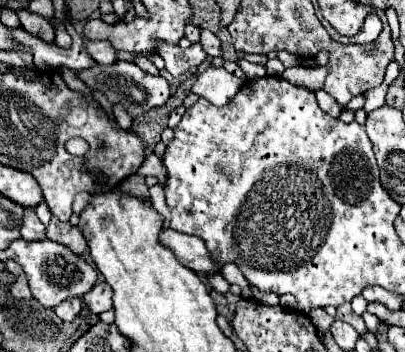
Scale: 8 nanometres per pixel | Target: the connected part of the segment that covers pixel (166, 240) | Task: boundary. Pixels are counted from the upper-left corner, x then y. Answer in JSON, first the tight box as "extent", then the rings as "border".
{"extent":[161,228,221,276],"border":[[[169,228],[169,230],[161,232],[161,242],[167,248],[171,248],[173,254],[177,256],[177,260],[181,264],[185,264],[187,268],[191,268],[193,272],[201,272],[205,276],[221,272],[221,268],[213,262],[211,254],[209,254],[209,250],[201,238],[181,234],[181,232],[175,232]]]}

